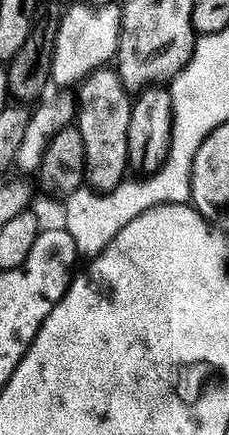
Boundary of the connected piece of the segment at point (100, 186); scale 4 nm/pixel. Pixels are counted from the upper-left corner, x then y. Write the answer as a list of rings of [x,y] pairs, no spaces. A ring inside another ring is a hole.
[[[100,67],[86,78],[85,84],[87,86],[83,89],[83,101],[81,97],[81,104],[77,109],[77,124],[81,131],[81,139],[85,139],[85,171],[87,172],[85,181],[88,186],[96,193],[110,193],[112,189],[116,189],[117,186],[125,180],[125,174],[128,172],[129,166],[127,163],[127,152],[129,151],[129,139],[127,138],[127,132],[129,131],[129,115],[131,114],[131,106],[133,104],[132,98],[129,96],[126,89],[124,89],[118,72],[111,67]]]

